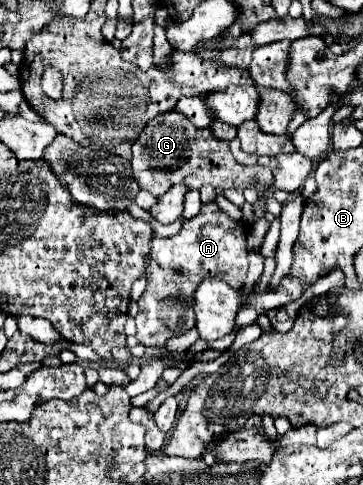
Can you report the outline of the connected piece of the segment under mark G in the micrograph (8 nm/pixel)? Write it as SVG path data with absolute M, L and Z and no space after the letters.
M171 110L163 116L155 116L143 134L133 144L133 174L141 190L151 192L155 198L163 196L171 186L185 184L187 188L201 188L203 184L211 184L213 188L255 188L257 194L267 190L273 184L271 170L255 170L241 166L231 150L227 140L219 140L213 136L209 128L193 126L183 114Z

